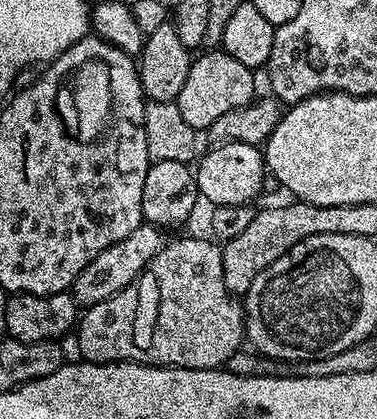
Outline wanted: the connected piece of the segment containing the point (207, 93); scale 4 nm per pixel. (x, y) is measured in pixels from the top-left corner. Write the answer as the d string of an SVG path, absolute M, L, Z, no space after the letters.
M207 49L199 54L191 60L189 77L185 77L185 85L181 88L177 102L181 109L181 117L185 117L185 121L189 121L191 127L205 129L213 125L217 117L222 117L233 109L241 109L256 98L256 72L241 65L241 61L229 57L222 49Z

